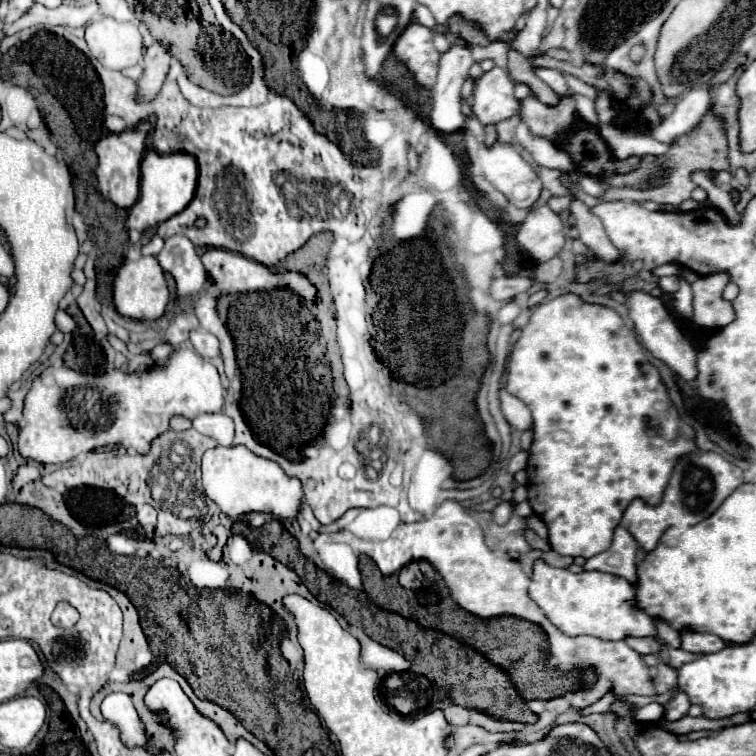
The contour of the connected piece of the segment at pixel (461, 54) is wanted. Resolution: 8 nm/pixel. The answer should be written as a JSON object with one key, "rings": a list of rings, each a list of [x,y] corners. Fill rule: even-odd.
{"rings":[[[442,25],[440,31],[450,37],[450,47],[440,55],[438,61],[438,77],[436,77],[436,85],[430,91],[432,97],[432,113],[430,113],[430,123],[436,131],[440,133],[466,133],[466,117],[462,113],[462,85],[464,81],[470,77],[470,67],[474,63],[472,59],[472,51],[470,51],[470,43],[464,37],[456,37],[450,33],[450,27]]]}

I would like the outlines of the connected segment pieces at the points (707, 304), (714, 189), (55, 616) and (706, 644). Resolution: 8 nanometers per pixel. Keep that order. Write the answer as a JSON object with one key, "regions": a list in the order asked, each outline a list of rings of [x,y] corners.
{"regions":[[[[728,275],[698,277],[692,283],[694,291],[694,323],[718,329],[734,319],[732,305],[722,299],[722,291],[728,283]]],[[[694,171],[694,173],[692,173],[692,181],[694,181],[696,185],[700,185],[700,187],[706,189],[708,201],[712,201],[712,203],[716,205],[716,209],[722,211],[724,217],[726,217],[730,223],[738,223],[738,221],[740,221],[740,213],[736,211],[736,207],[734,207],[734,203],[732,203],[732,199],[730,199],[730,193],[728,193],[724,187],[716,185],[714,181],[710,181],[710,179],[708,179],[706,175],[702,175],[700,171]]],[[[58,603],[52,613],[52,623],[56,627],[74,627],[78,621],[78,611],[74,607],[68,607],[68,603]]],[[[682,629],[680,631],[680,645],[684,651],[712,653],[712,651],[720,651],[720,647],[724,647],[724,641],[712,633],[706,633],[706,631]]]]}

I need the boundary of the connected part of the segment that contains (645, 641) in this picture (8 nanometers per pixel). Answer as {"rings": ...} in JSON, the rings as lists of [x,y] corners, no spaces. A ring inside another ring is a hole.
{"rings":[[[628,635],[624,641],[638,653],[652,653],[654,655],[660,651],[660,643],[656,637],[630,637]]]}

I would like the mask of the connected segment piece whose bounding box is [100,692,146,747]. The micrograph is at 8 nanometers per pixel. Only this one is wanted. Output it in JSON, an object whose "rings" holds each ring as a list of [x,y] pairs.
{"rings":[[[112,693],[104,699],[100,706],[102,715],[120,729],[122,741],[126,745],[146,745],[146,735],[142,729],[142,723],[138,719],[138,713],[125,693]]]}

